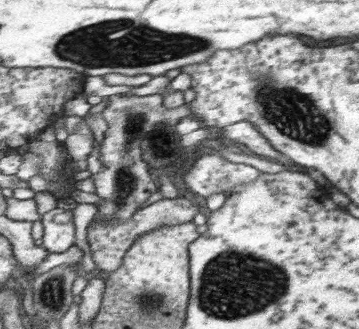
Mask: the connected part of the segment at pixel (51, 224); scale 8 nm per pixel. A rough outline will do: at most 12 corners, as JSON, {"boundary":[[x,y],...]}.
{"boundary":[[56,207],[40,219],[42,246],[72,251],[75,224],[71,210]]}

